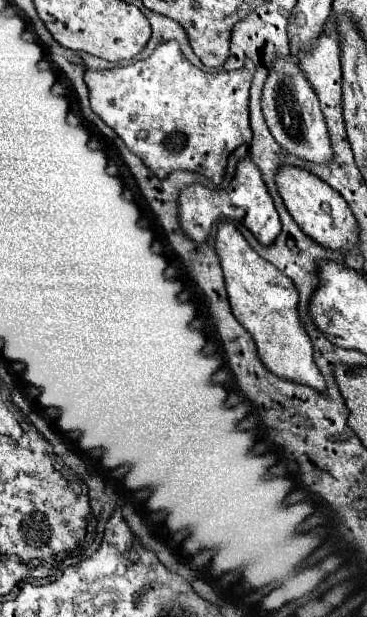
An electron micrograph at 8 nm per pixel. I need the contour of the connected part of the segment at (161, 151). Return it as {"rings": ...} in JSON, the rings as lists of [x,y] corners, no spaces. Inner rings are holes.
{"rings":[[[167,41],[159,45],[151,53],[151,57],[143,61],[135,61],[131,65],[107,69],[107,71],[89,69],[85,73],[85,83],[89,87],[93,113],[97,113],[123,139],[129,151],[139,155],[143,163],[159,179],[165,179],[169,173],[177,169],[185,169],[185,171],[197,171],[219,185],[223,181],[227,155],[235,147],[251,141],[249,87],[251,87],[253,73],[255,73],[255,65],[253,61],[247,59],[243,69],[209,75],[197,69],[195,65],[191,65],[183,57],[177,41]]]}

